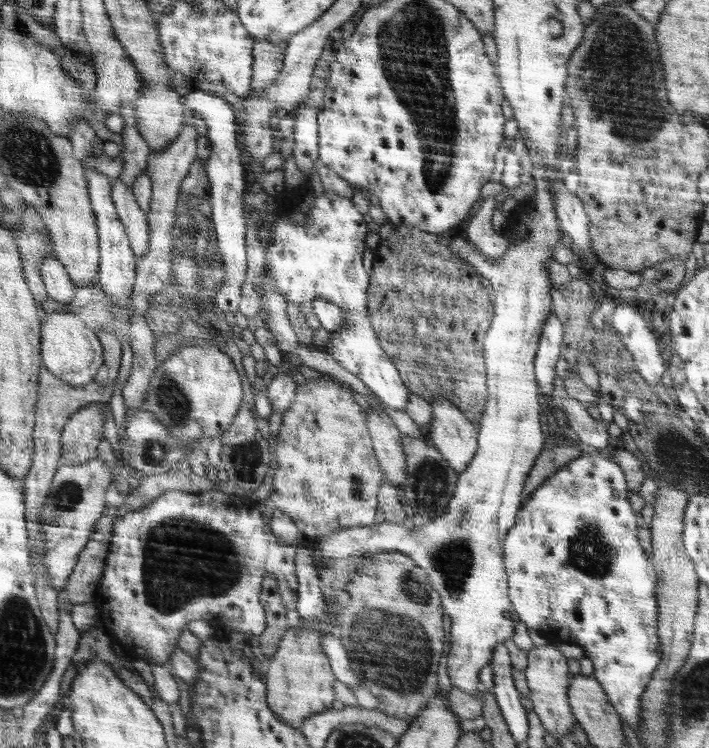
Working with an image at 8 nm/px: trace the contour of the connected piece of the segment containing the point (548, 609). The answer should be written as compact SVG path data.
M588 450L580 455L576 460L571 461L568 466L557 470L550 476L537 490L534 490L528 498L528 502L520 508L516 527L508 532L504 541L504 568L510 577L510 595L512 605L515 606L518 619L527 627L534 628L554 645L577 644L586 650L586 656L593 662L593 674L606 690L610 703L619 713L622 721L626 721L635 732L639 731L640 711L642 711L642 696L646 685L650 682L652 673L658 668L661 659L661 648L657 631L658 601L655 597L655 586L657 585L657 574L654 566L650 564L648 556L644 554L642 546L638 544L638 518L634 514L631 502L628 502L628 490L626 490L626 480L618 464L614 464L612 459L604 458L603 452Z

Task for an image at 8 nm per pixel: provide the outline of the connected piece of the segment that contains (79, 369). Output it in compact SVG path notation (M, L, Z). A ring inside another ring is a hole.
M53 312L44 315L43 355L45 358L45 365L53 373L56 373L56 376L59 376L62 380L76 386L82 386L94 381L96 372L99 372L98 368L103 366L102 346L100 346L96 334L84 326L82 319L70 312Z

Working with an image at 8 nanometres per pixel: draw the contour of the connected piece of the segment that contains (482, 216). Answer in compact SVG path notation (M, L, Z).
M495 196L486 197L466 228L466 236L471 244L493 261L500 260L511 245L503 233L492 229L491 218L496 207L498 204Z

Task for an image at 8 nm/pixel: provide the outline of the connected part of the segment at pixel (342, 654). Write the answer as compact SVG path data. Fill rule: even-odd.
M326 631L323 634L322 645L324 654L334 670L335 678L346 686L350 686L350 688L361 686L359 676L356 676L354 669L351 667L347 648L344 648L339 637L330 631Z

